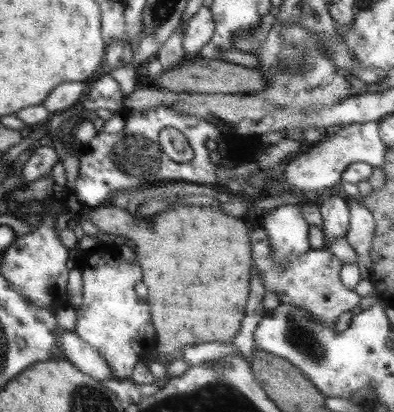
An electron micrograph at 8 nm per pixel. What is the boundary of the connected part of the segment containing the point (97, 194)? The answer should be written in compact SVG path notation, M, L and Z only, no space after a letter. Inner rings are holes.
M157 106L141 113L125 112L125 127L121 134L98 133L91 143L82 146L79 152L79 171L75 182L75 189L71 192L77 196L84 208L96 208L112 201L118 192L135 191L140 187L147 187L161 181L185 181L196 184L214 183L215 170L222 166L215 164L208 157L206 142L210 139L219 144L221 135L225 140L232 133L223 133L215 125L197 118L196 116L183 116L171 106ZM164 127L175 127L186 138L189 147L194 152L194 157L187 163L175 163L169 159L159 148L159 134Z

